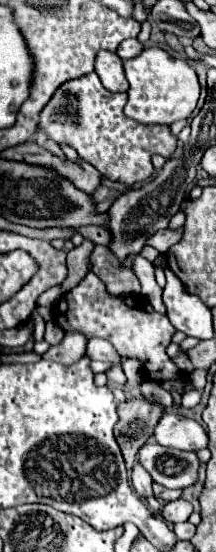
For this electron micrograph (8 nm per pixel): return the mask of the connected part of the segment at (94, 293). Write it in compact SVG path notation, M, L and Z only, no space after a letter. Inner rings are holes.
M87 273L87 277L75 287L73 293L73 305L69 309L71 313L71 329L69 331L81 331L91 337L107 339L121 357L135 357L143 363L143 373L151 381L169 381L179 375L177 365L171 361L171 357L165 353L167 345L171 343L171 337L175 333L175 327L169 323L169 319L147 303L145 297L113 297L107 293L105 285L95 277L93 273Z

